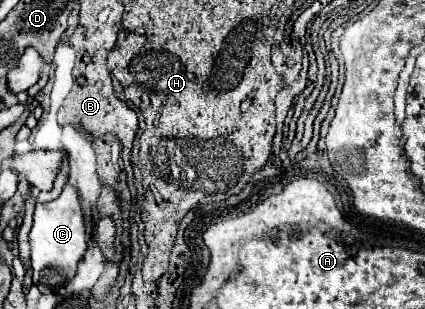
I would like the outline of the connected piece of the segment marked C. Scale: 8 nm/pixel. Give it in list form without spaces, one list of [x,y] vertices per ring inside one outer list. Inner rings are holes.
[[[65,185],[63,193],[55,201],[35,207],[29,243],[31,243],[33,283],[39,287],[41,293],[57,291],[75,277],[77,265],[87,251],[87,229],[75,187]]]

